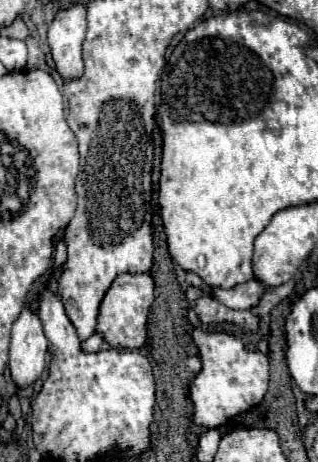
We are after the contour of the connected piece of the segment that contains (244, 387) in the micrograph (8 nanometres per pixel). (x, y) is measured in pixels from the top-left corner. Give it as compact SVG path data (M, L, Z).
M193 329L193 343L199 349L201 371L191 383L191 399L195 403L193 421L205 429L221 427L231 417L257 405L267 393L269 359L259 351L247 351L245 345L231 333L203 333Z

